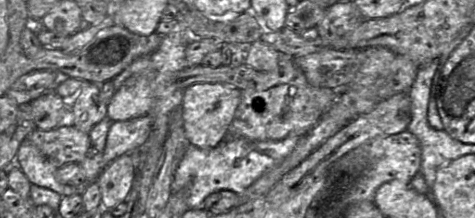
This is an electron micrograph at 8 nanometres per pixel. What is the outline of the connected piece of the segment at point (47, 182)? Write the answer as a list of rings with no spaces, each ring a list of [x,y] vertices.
[[[27,138],[18,150],[16,165],[31,184],[50,189],[61,196],[82,195],[85,190],[83,187],[74,187],[60,182],[57,178],[57,168]]]

